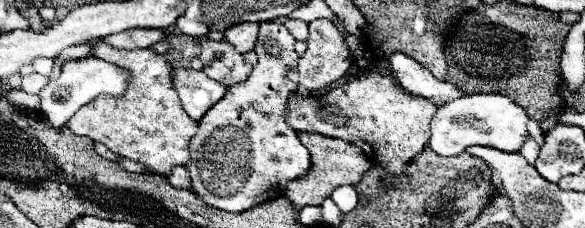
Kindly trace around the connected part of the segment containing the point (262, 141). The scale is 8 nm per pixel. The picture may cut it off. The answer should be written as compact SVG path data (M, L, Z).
M261 23L255 53L259 55L251 77L243 85L227 89L225 97L201 119L189 149L191 161L185 169L191 177L191 191L205 203L221 211L247 211L263 201L275 199L285 185L309 171L309 151L287 125L287 99L297 91L295 37L285 25Z

